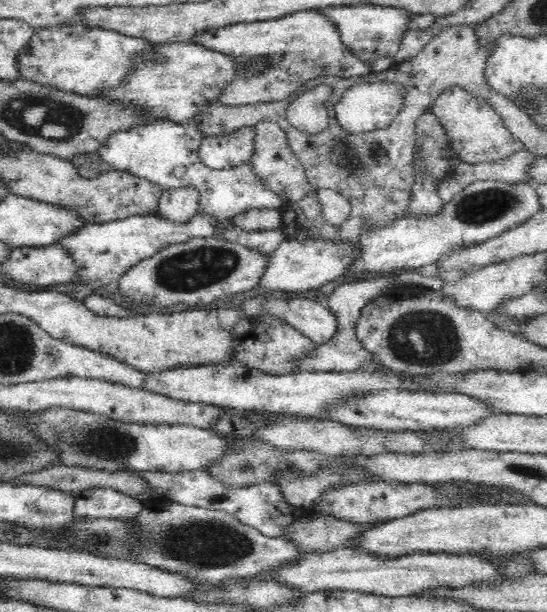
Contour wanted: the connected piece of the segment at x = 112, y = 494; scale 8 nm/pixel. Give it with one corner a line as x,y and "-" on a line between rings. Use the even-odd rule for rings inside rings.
91,487
74,496
76,519
133,520
144,503
115,487

